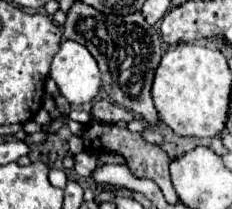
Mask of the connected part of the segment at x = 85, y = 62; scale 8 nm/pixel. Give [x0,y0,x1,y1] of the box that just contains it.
[50,39,100,105]

